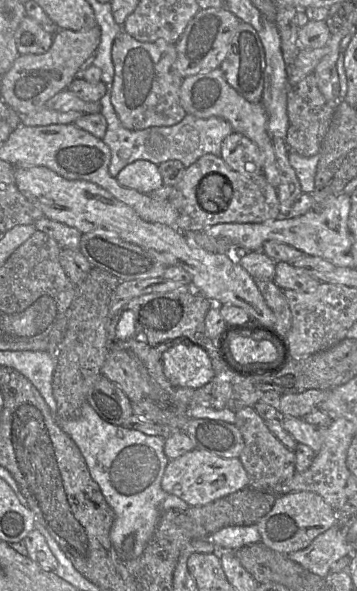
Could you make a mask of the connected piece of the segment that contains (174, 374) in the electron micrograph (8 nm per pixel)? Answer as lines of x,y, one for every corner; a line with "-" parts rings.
181,342
162,355
164,374
170,383
179,387
199,388
215,377
215,370
207,351

